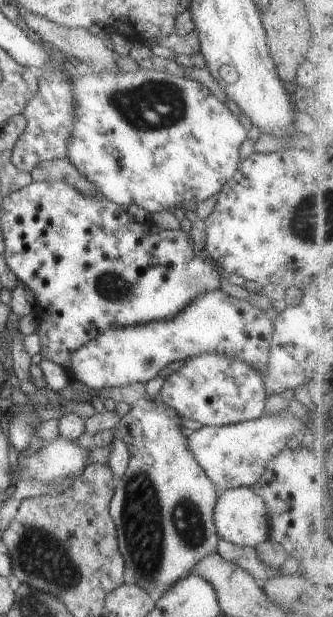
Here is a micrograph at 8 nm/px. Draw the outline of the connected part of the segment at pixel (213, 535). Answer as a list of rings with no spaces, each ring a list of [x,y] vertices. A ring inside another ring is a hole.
[[[143,398],[141,403],[131,406],[127,415],[121,417],[116,425],[116,434],[126,443],[131,459],[127,471],[123,473],[110,504],[110,515],[116,527],[117,541],[125,563],[134,563],[135,578],[139,587],[145,591],[158,589],[165,593],[185,574],[193,571],[197,563],[216,552],[219,543],[215,526],[215,505],[219,497],[218,490],[209,480],[201,465],[195,461],[193,453],[187,447],[187,431],[178,424],[179,417],[173,409],[158,399],[151,401]]]

